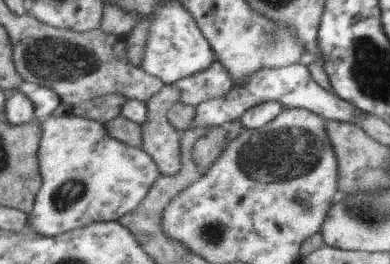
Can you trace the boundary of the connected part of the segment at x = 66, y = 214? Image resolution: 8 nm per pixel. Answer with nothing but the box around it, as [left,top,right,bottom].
[29,114,163,236]

